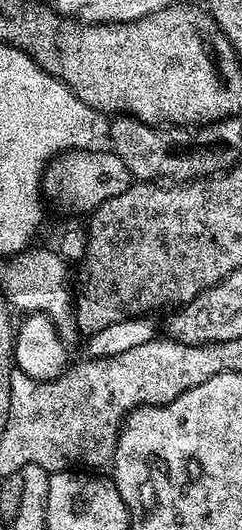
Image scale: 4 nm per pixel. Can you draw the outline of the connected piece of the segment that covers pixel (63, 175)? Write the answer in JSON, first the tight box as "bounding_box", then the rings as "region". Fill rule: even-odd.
{"bounding_box":[42,148,133,212],"region":[[[76,148],[68,150],[51,159],[43,172],[42,193],[48,199],[52,198],[59,206],[71,210],[90,212],[100,206],[107,198],[120,194],[125,188],[133,184],[129,168],[121,164],[121,160],[110,156],[106,149],[91,150],[92,148]],[[48,194],[48,195],[47,195]]]}

